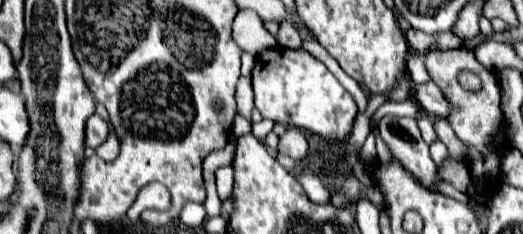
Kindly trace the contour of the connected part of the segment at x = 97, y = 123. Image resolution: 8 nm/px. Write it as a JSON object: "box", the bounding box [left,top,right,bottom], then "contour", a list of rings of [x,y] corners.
{"box":[85,114,109,148],"contour":[[[93,114],[87,120],[87,132],[85,134],[87,134],[85,146],[87,148],[97,148],[97,146],[101,146],[107,140],[107,136],[109,136],[109,124],[101,116]]]}

